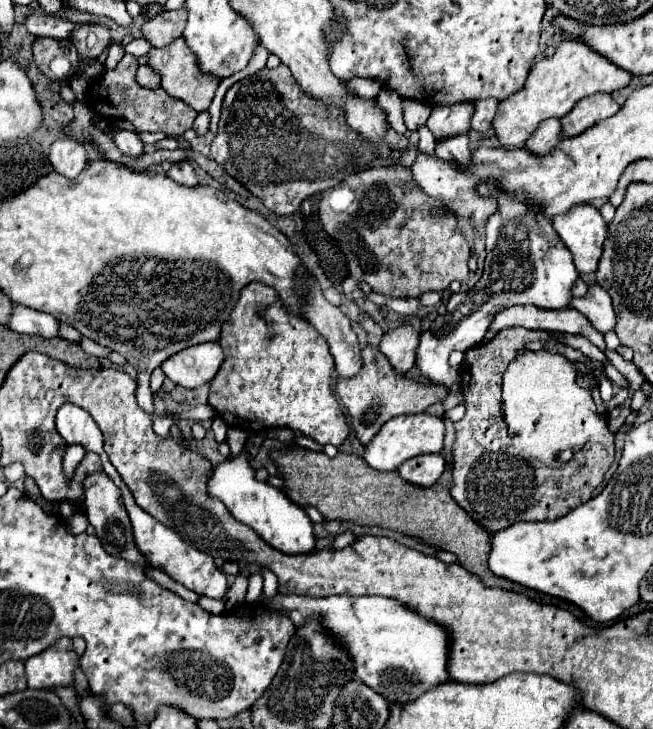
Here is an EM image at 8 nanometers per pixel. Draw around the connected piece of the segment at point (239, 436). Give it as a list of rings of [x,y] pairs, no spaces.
[[[228,428],[226,442],[230,446],[230,456],[238,456],[246,444],[246,432],[240,428]]]

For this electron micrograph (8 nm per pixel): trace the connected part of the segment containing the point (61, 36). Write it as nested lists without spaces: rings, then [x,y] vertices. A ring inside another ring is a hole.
[[[32,12],[26,18],[26,28],[34,36],[46,36],[46,38],[56,38],[56,40],[66,40],[70,38],[70,32],[76,28],[76,22],[50,16],[44,12]]]

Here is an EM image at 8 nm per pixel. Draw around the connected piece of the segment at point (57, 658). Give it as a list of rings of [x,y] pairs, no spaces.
[[[70,638],[58,640],[46,652],[26,660],[28,688],[50,688],[50,686],[72,686],[74,666],[78,654],[72,648]]]

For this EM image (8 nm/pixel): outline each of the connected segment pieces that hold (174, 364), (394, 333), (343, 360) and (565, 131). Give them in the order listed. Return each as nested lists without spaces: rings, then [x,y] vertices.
[[[206,342],[170,356],[162,364],[162,370],[166,378],[170,378],[174,384],[184,388],[196,388],[210,382],[216,376],[222,362],[224,352],[220,344]]]
[[[402,324],[394,330],[388,330],[382,336],[380,350],[388,356],[390,364],[396,368],[398,374],[406,374],[414,366],[414,356],[418,350],[418,336],[420,332],[414,330],[410,324]]]
[[[318,282],[306,284],[306,288],[308,288],[310,292],[308,292],[308,296],[306,296],[306,304],[302,304],[302,314],[304,314],[304,318],[328,340],[330,352],[332,352],[332,356],[334,356],[336,372],[338,372],[340,376],[354,376],[354,374],[358,374],[358,370],[360,370],[360,366],[362,366],[362,360],[360,360],[360,344],[358,344],[358,340],[356,340],[356,334],[354,334],[354,330],[352,330],[352,326],[350,326],[348,316],[346,316],[340,308],[332,306],[330,302],[326,302],[326,298],[322,296],[322,288],[320,288]]]
[[[594,94],[588,98],[582,98],[570,114],[566,114],[562,122],[562,138],[572,138],[582,134],[586,128],[598,124],[600,120],[606,120],[614,116],[620,110],[620,106],[614,102],[610,94]]]

